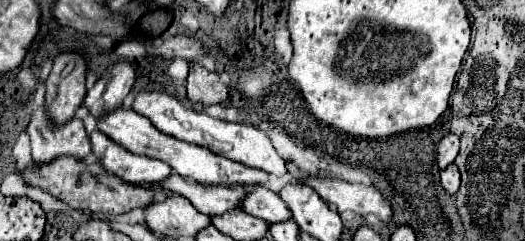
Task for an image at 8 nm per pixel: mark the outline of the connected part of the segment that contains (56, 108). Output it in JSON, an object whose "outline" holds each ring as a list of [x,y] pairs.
{"outline":[[[63,52],[55,56],[53,70],[45,82],[45,106],[55,124],[69,122],[75,116],[75,110],[81,106],[85,90],[85,72],[87,64],[77,52]]]}

